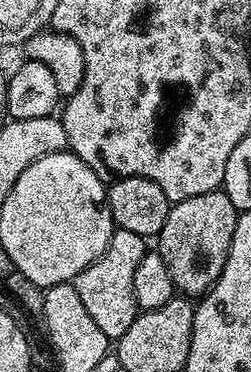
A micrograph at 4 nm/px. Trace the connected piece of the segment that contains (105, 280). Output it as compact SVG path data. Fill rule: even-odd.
M114 227L111 238L107 242L107 250L91 266L87 266L71 282L75 286L87 315L107 334L110 342L118 340L135 322L138 314L137 299L135 298L135 270L139 262L143 262L147 251L146 237L134 234L132 230Z

